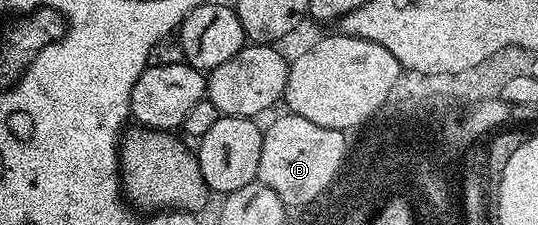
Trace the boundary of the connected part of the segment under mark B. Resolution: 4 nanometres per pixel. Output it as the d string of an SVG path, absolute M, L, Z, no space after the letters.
M291 115L264 131L262 159L258 159L258 180L270 187L284 205L306 201L327 185L332 174L342 167L345 155L338 129L318 127L318 123L310 123L310 119Z

